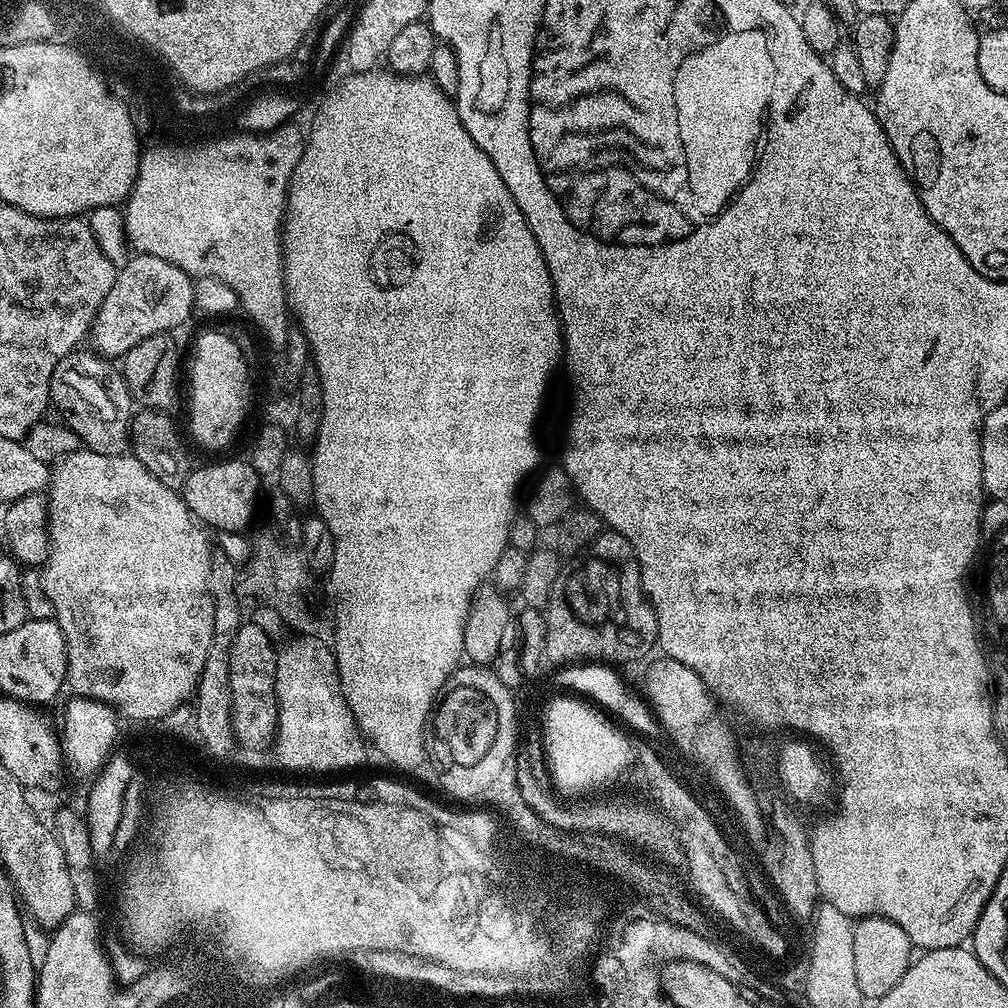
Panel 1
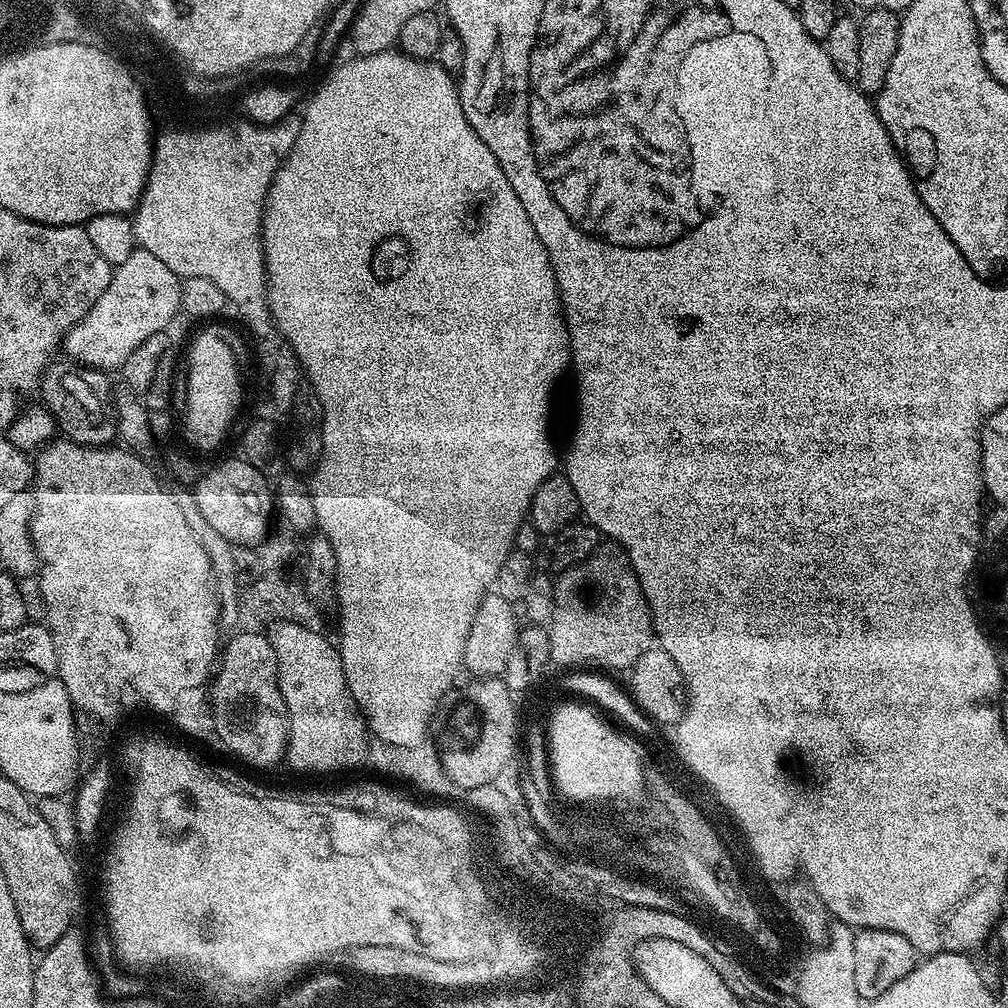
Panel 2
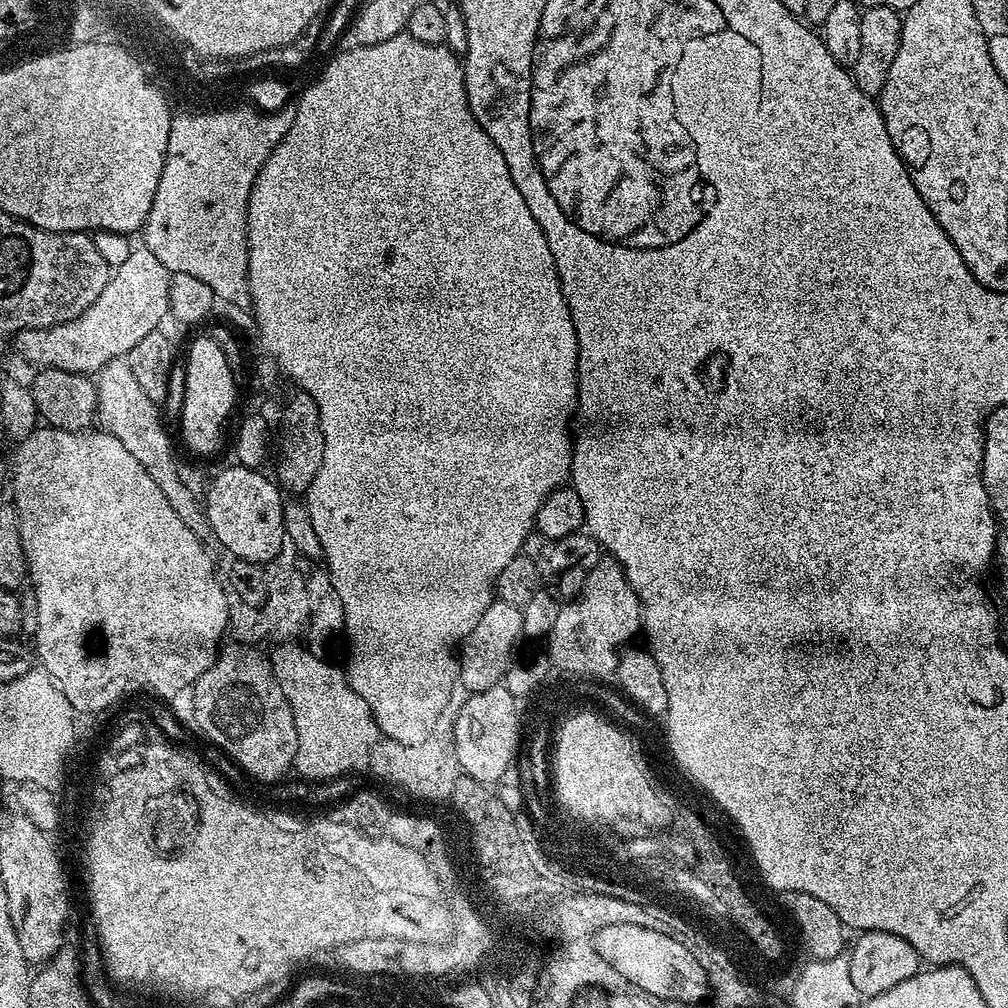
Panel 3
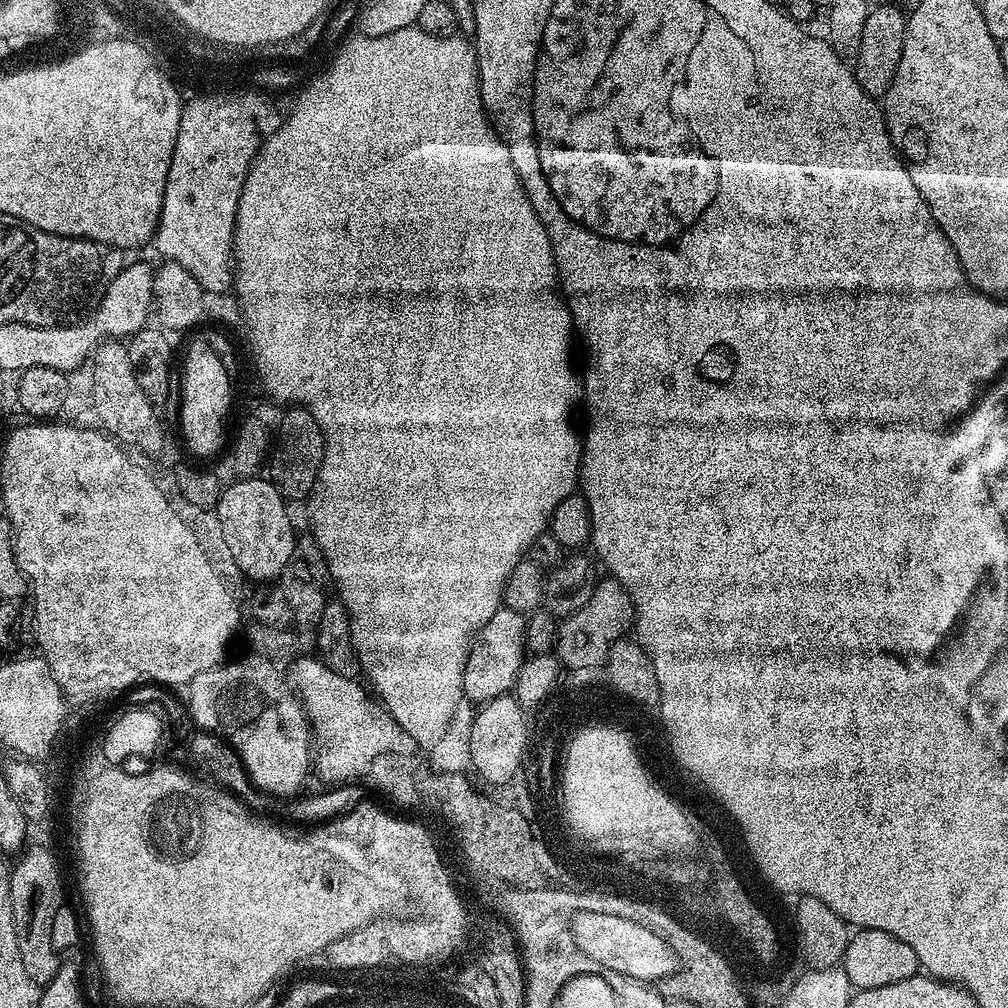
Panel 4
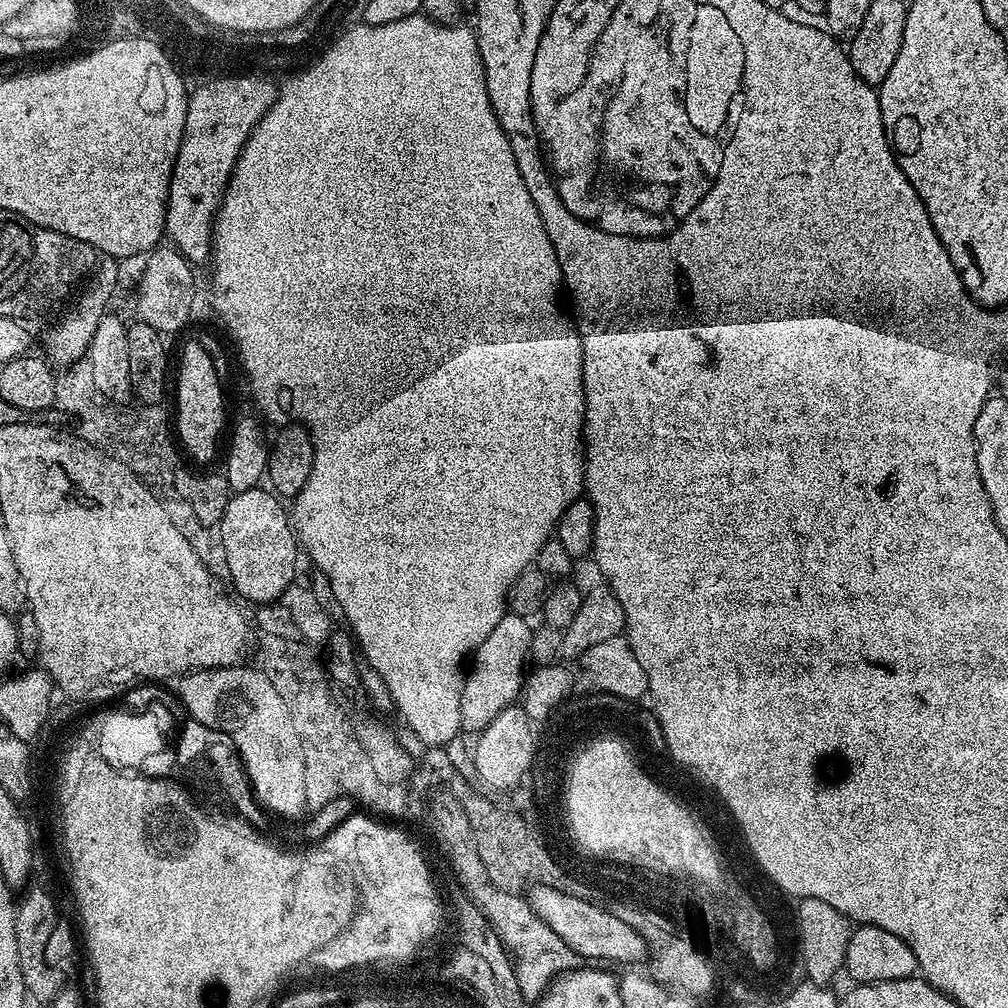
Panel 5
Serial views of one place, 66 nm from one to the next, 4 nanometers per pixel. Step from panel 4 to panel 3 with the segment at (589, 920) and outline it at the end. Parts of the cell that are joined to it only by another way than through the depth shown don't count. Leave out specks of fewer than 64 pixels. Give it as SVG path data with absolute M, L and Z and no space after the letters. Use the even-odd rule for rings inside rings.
M621 922L606 926L597 939L597 949L602 958L618 970L625 985L633 984L641 988L645 992L643 995L653 1001L677 1000L680 1004L696 1004L699 1000L709 999L708 973L695 960L694 954L675 941L667 930L644 922Z

